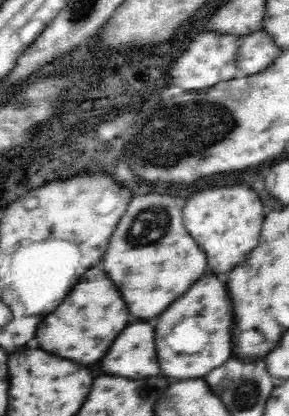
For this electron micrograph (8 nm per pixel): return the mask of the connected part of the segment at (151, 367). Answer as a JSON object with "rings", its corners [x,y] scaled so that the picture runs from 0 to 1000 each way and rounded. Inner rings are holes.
{"rings":[[[474,776],[433,786],[349,863],[349,901],[439,906],[453,916],[550,901],[529,834],[529,786]]]}

